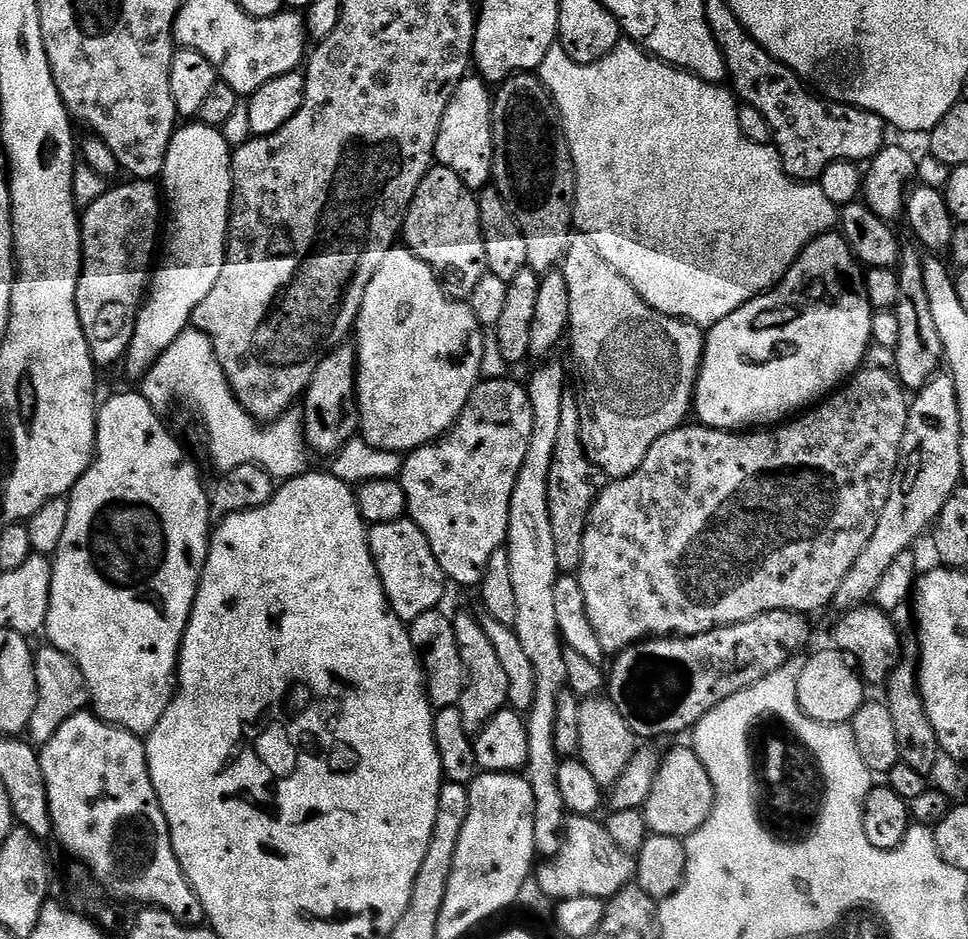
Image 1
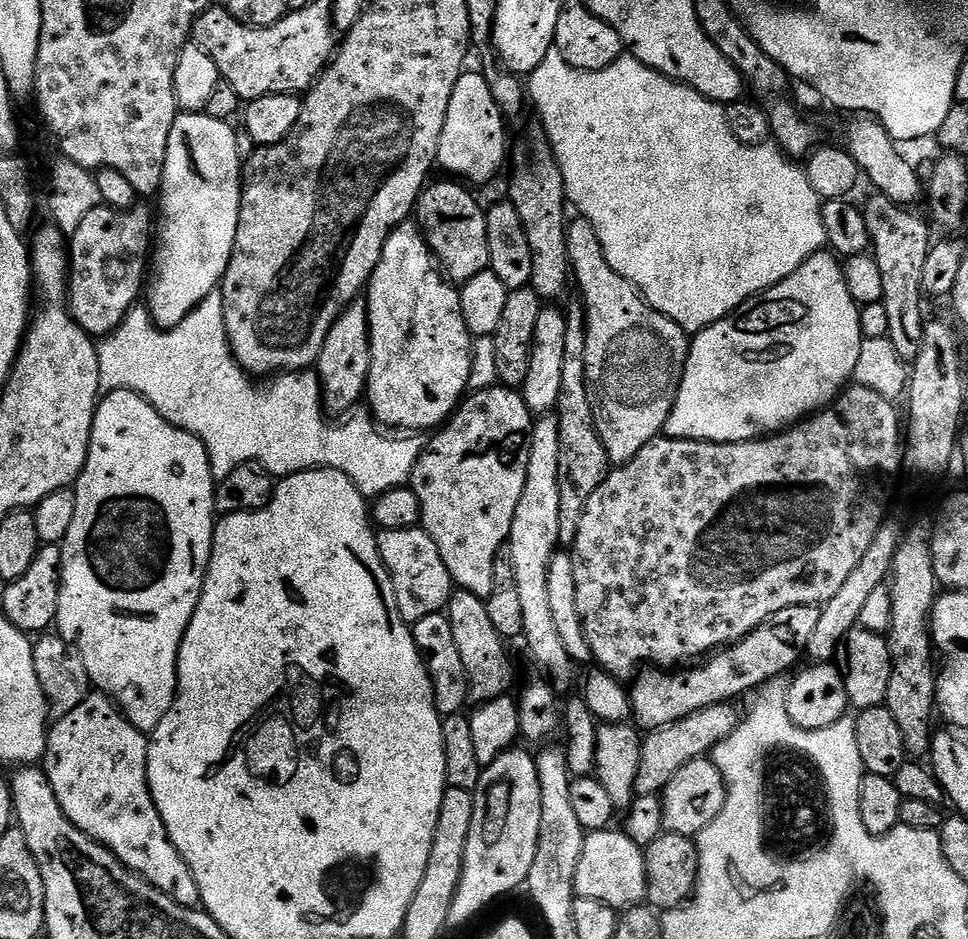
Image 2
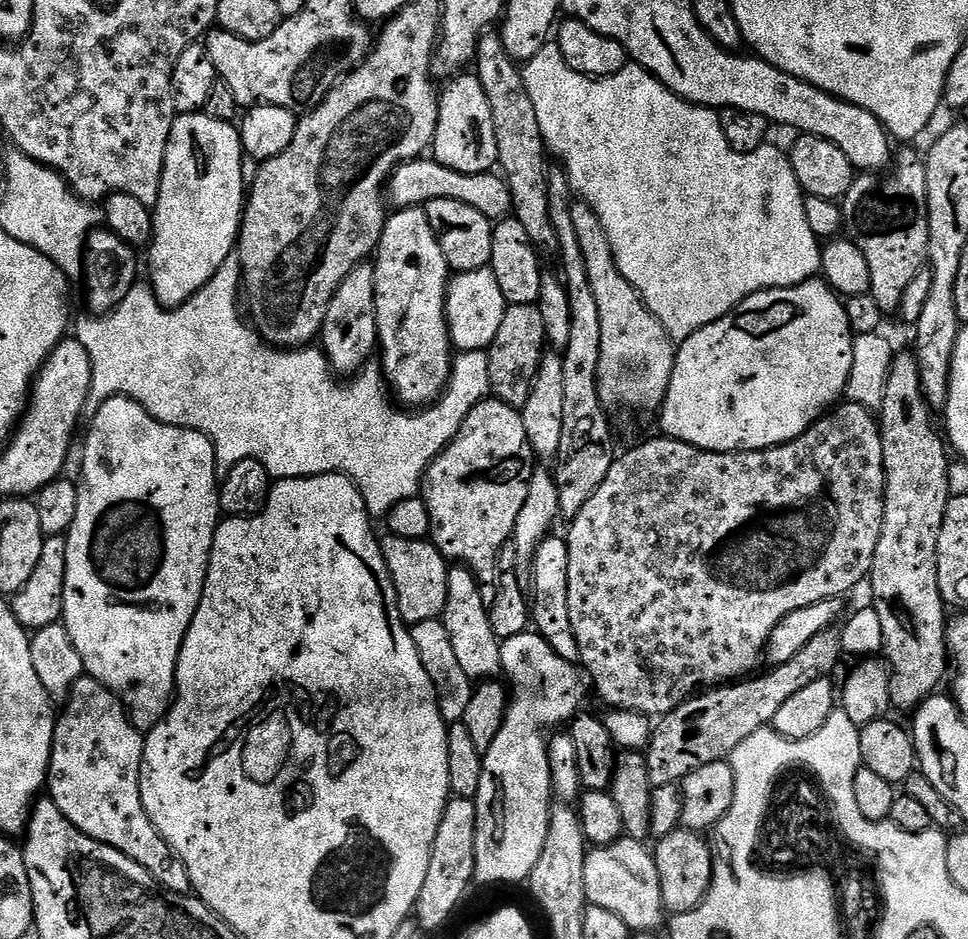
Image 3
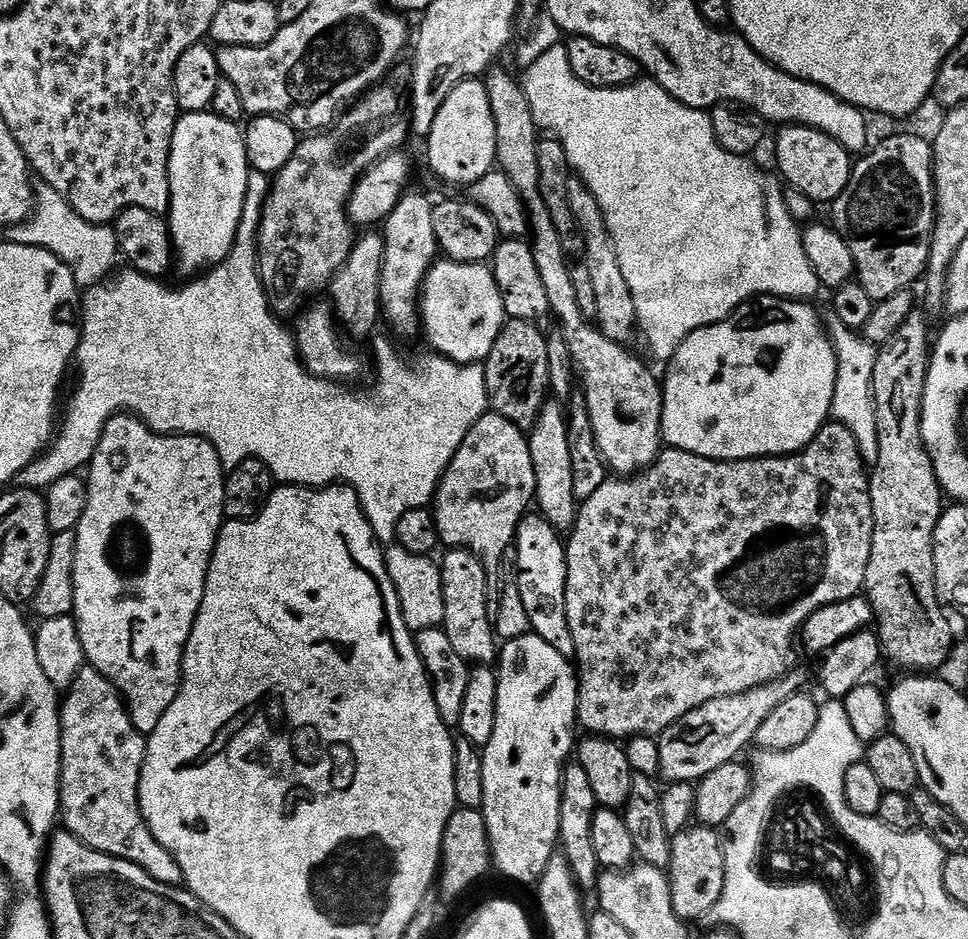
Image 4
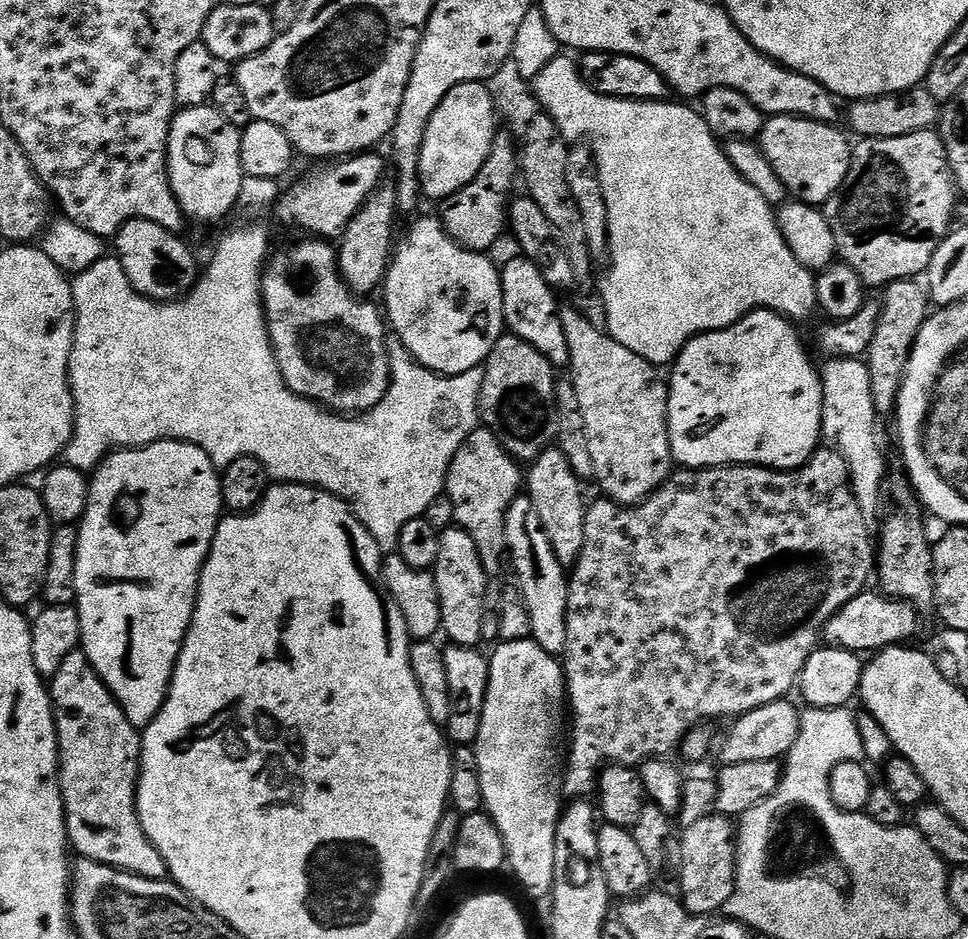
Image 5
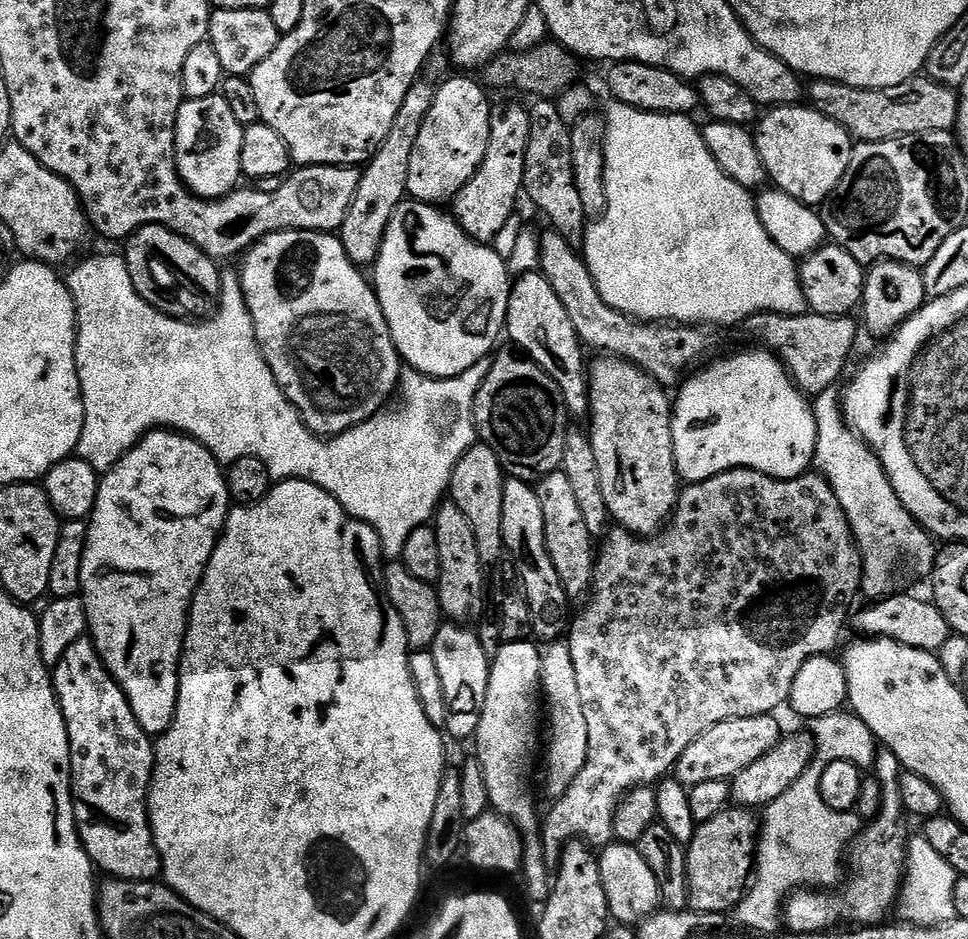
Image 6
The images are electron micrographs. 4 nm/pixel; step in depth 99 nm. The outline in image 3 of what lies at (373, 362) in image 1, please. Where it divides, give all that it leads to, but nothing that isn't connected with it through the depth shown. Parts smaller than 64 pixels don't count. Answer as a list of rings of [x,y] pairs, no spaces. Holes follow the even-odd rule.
[[[423,207],[402,208],[393,211],[391,215],[389,215],[388,219],[384,222],[384,229],[382,230],[380,245],[376,247],[376,251],[374,253],[374,267],[376,269],[376,277],[374,278],[376,317],[378,318],[378,334],[380,335],[380,339],[378,341],[378,356],[381,356],[379,359],[382,361],[384,379],[387,380],[389,389],[391,389],[391,391],[394,393],[395,399],[399,401],[399,403],[403,405],[405,409],[423,410],[435,404],[436,401],[444,395],[444,390],[448,386],[448,380],[452,377],[452,362],[454,359],[452,339],[448,333],[448,315],[444,309],[446,306],[446,298],[448,297],[450,269],[448,263],[446,262],[446,254],[442,254],[442,246],[438,246],[438,238],[430,226],[430,218],[426,218]]]

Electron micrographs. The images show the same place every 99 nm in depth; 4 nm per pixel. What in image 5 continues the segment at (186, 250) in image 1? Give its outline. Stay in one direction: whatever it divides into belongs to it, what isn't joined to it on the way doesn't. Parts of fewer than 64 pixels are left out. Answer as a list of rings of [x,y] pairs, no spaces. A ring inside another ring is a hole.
[[[211,106],[186,108],[177,111],[176,116],[172,120],[172,129],[170,130],[170,138],[168,139],[168,177],[172,183],[176,200],[180,204],[180,209],[184,211],[184,215],[189,221],[201,220],[202,223],[208,224],[211,220],[222,219],[232,207],[237,207],[240,204],[240,191],[242,190],[242,182],[245,177],[244,167],[240,165],[240,133],[241,129],[230,126],[230,122],[226,122],[226,118],[222,118],[222,114],[215,112]]]

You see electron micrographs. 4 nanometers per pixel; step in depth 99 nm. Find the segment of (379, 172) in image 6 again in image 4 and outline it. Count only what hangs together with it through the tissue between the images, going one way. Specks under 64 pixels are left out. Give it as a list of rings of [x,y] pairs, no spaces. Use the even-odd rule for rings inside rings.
[[[376,230],[365,232],[368,232],[365,236],[357,235],[355,237],[344,265],[336,272],[330,285],[330,293],[332,292],[330,307],[339,327],[349,337],[351,337],[350,335],[371,337],[377,331],[376,323],[381,323],[382,320],[380,279],[382,278],[382,262],[384,261],[384,237]]]

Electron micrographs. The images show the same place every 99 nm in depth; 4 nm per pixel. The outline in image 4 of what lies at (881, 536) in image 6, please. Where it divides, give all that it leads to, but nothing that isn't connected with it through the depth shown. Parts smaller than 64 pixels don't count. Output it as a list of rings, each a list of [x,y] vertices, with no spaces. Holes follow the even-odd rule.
[[[837,316],[827,317],[826,331],[836,355],[836,381],[830,416],[835,423],[844,424],[850,430],[850,434],[854,434],[865,465],[871,466],[878,458],[878,422],[872,397],[877,345],[861,338],[853,329],[846,327]]]

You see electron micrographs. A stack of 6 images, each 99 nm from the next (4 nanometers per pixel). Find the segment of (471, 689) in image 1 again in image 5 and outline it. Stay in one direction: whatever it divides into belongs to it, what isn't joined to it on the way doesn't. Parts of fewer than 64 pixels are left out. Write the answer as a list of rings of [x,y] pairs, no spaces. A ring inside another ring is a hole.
[[[459,526],[444,528],[440,534],[441,548],[438,550],[438,562],[434,569],[438,586],[438,602],[442,606],[442,622],[440,627],[443,635],[448,635],[453,645],[458,648],[476,648],[484,636],[484,603],[488,600],[488,580],[490,574],[482,566],[482,558],[478,554],[478,546],[474,546],[474,538],[466,534]]]

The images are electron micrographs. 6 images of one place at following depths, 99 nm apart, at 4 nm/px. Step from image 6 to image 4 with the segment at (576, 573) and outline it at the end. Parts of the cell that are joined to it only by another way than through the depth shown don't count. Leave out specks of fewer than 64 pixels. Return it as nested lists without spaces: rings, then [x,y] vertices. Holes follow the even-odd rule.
[[[556,402],[545,403],[527,437],[530,446],[530,462],[534,462],[536,479],[535,507],[539,515],[543,516],[546,522],[550,522],[557,532],[568,534],[576,524],[578,501],[574,494],[574,472],[570,462],[568,417],[559,407],[561,408],[561,405]]]

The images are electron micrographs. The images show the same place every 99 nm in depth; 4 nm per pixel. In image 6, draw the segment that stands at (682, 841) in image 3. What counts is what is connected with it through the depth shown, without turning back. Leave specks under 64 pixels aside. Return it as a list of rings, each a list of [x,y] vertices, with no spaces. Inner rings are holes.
[[[730,806],[722,814],[710,818],[710,822],[696,825],[694,838],[686,846],[688,853],[688,902],[691,911],[697,914],[704,912],[731,913],[744,898],[754,876],[754,865],[758,855],[761,821],[751,808]]]

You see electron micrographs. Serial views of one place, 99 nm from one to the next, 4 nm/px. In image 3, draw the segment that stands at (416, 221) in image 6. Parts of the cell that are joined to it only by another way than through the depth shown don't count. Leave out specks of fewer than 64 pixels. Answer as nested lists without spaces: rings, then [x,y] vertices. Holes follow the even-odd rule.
[[[491,267],[453,275],[444,307],[448,315],[448,333],[452,339],[453,349],[461,352],[487,350],[494,342],[494,334],[498,334],[498,326],[502,326],[505,307],[504,295]]]

